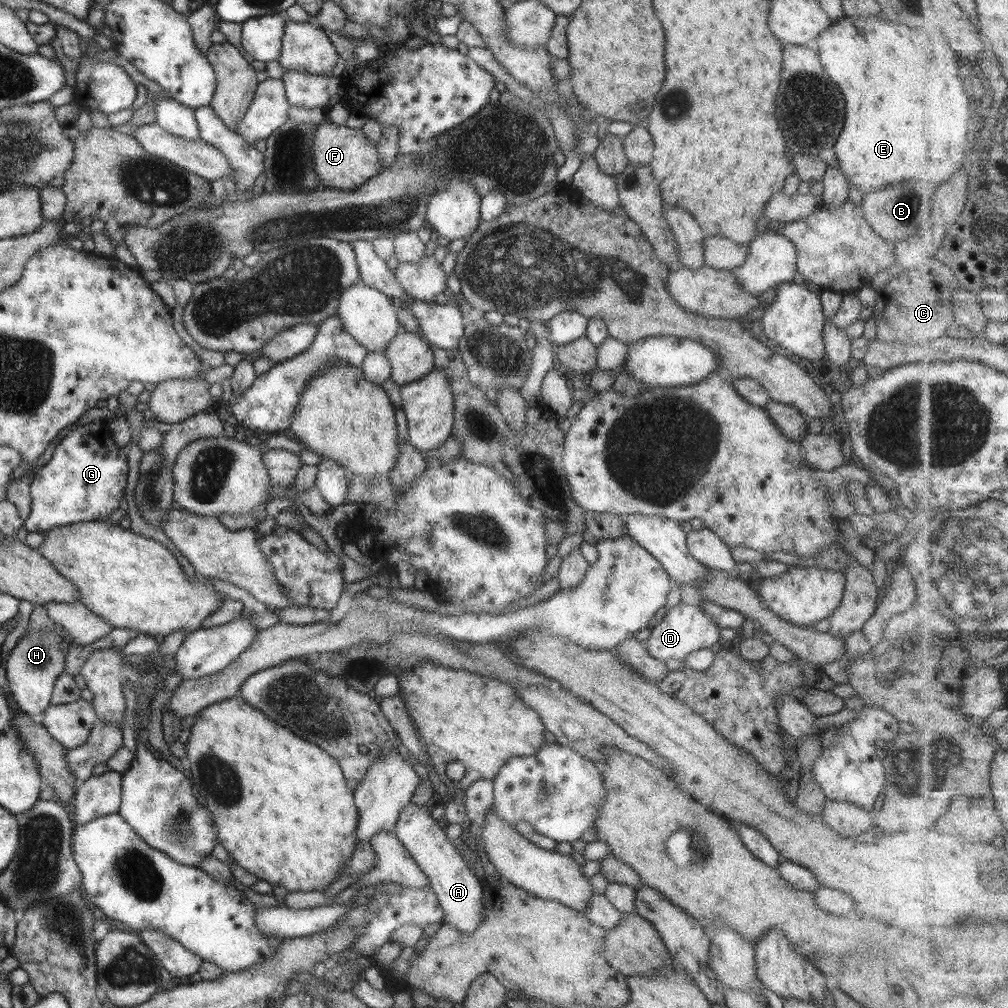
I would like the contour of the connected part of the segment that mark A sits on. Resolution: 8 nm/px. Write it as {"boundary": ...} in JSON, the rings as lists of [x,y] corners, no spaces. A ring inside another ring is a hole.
{"boundary":[[[407,803],[395,821],[394,835],[409,852],[419,870],[425,874],[429,880],[428,888],[431,889],[437,900],[438,905],[443,911],[442,926],[449,926],[469,933],[475,927],[479,927],[481,907],[483,907],[483,892],[475,874],[467,868],[461,855],[457,852],[455,842],[447,840],[444,829],[437,825],[437,820],[433,819],[430,811],[425,806],[417,806],[415,803]]]}

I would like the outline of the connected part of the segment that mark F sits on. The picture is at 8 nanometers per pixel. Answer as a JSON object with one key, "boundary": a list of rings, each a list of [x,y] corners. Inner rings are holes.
{"boundary":[[[321,122],[313,131],[311,145],[312,170],[324,189],[340,191],[356,190],[369,178],[379,174],[379,163],[375,144],[371,144],[361,129],[352,129],[345,125],[336,126],[331,122]]]}

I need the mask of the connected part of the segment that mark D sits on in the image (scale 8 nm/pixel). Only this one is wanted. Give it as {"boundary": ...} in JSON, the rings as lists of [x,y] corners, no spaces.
{"boundary":[[[679,601],[667,611],[662,611],[650,626],[646,652],[659,661],[675,659],[683,661],[691,652],[709,649],[720,641],[719,628],[699,606],[684,604]]]}

